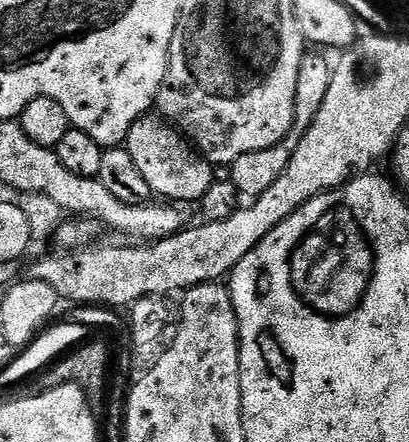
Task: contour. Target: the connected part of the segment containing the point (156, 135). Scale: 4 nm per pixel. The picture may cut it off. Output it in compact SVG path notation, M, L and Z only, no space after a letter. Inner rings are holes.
M152 114L143 116L126 141L138 169L142 170L155 195L179 203L201 201L216 181L215 167L169 121L154 117Z

